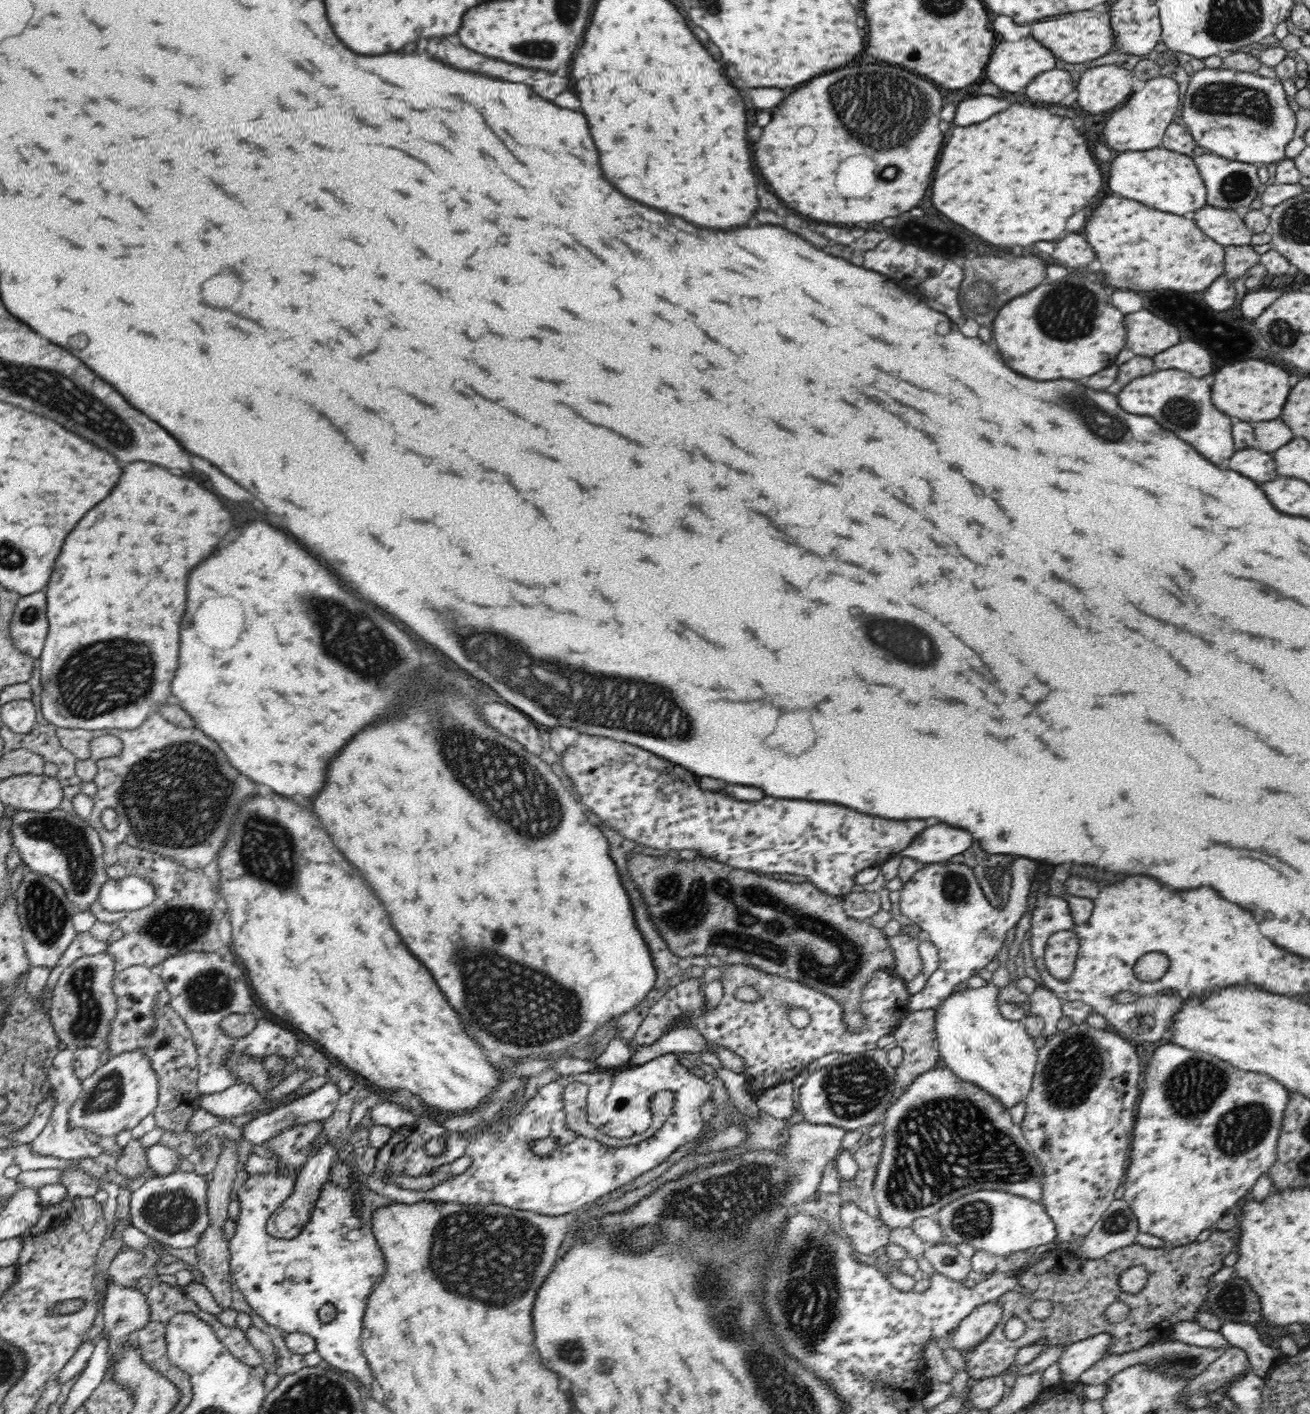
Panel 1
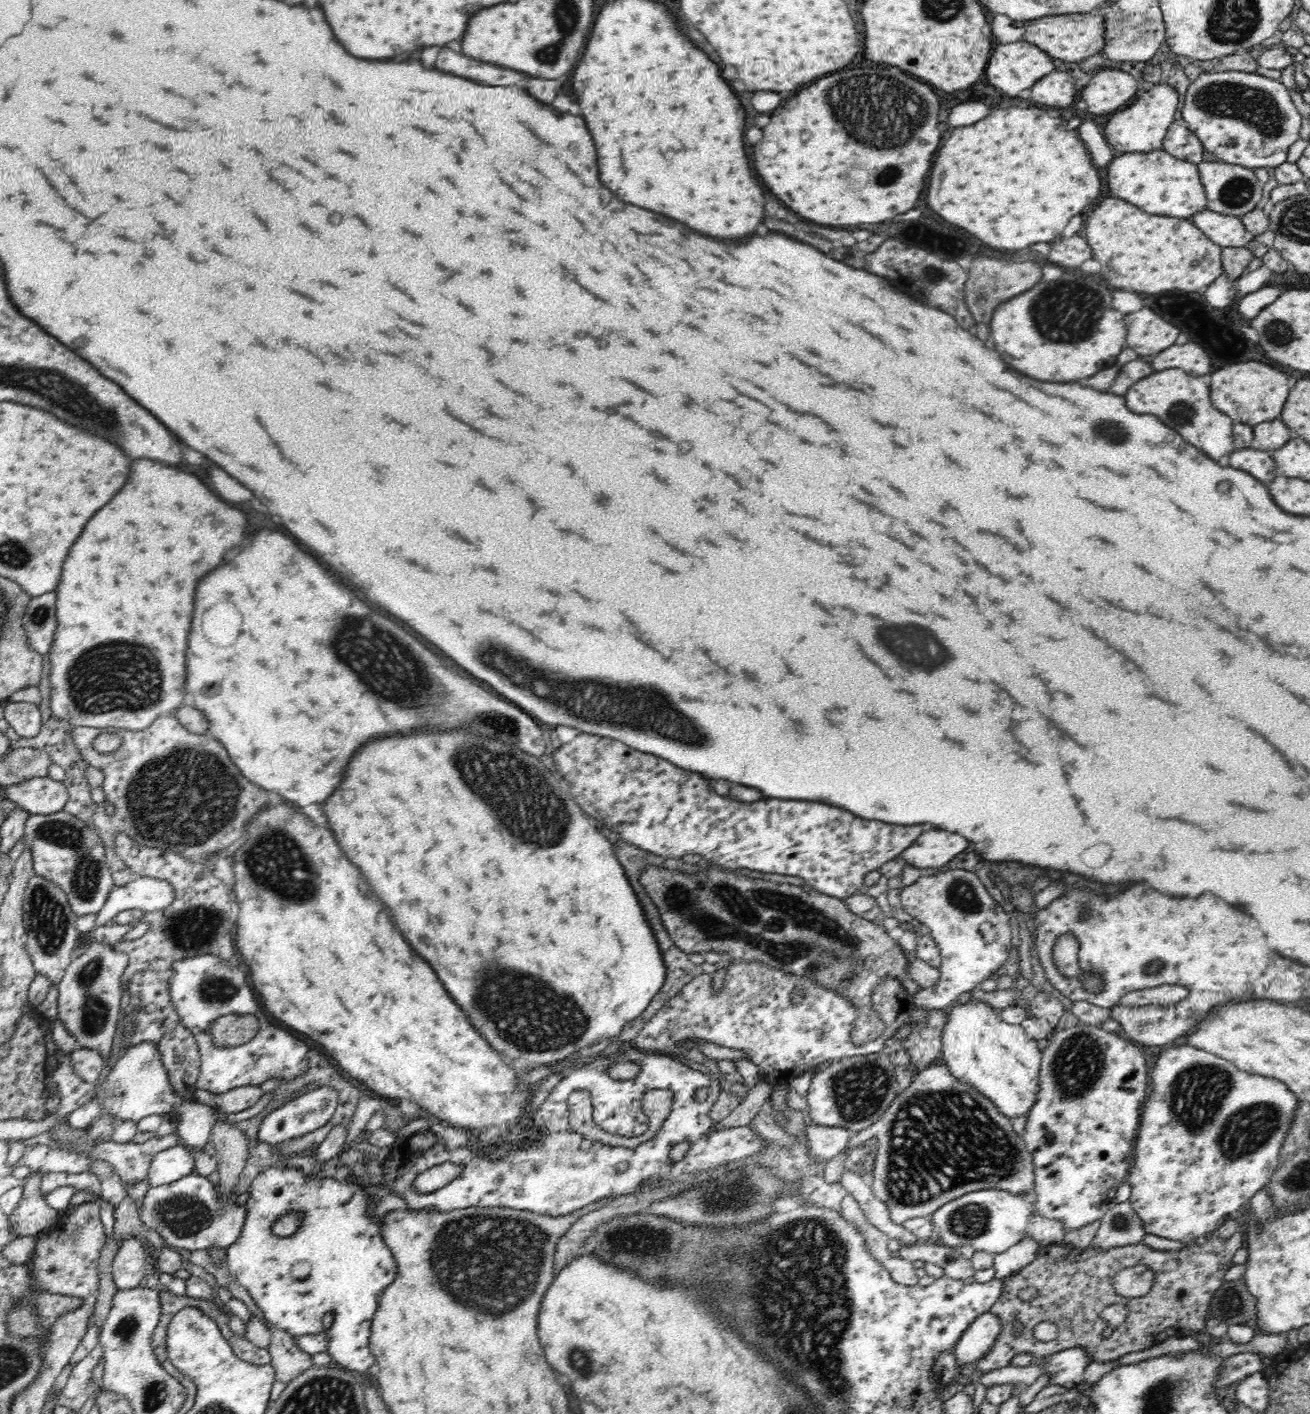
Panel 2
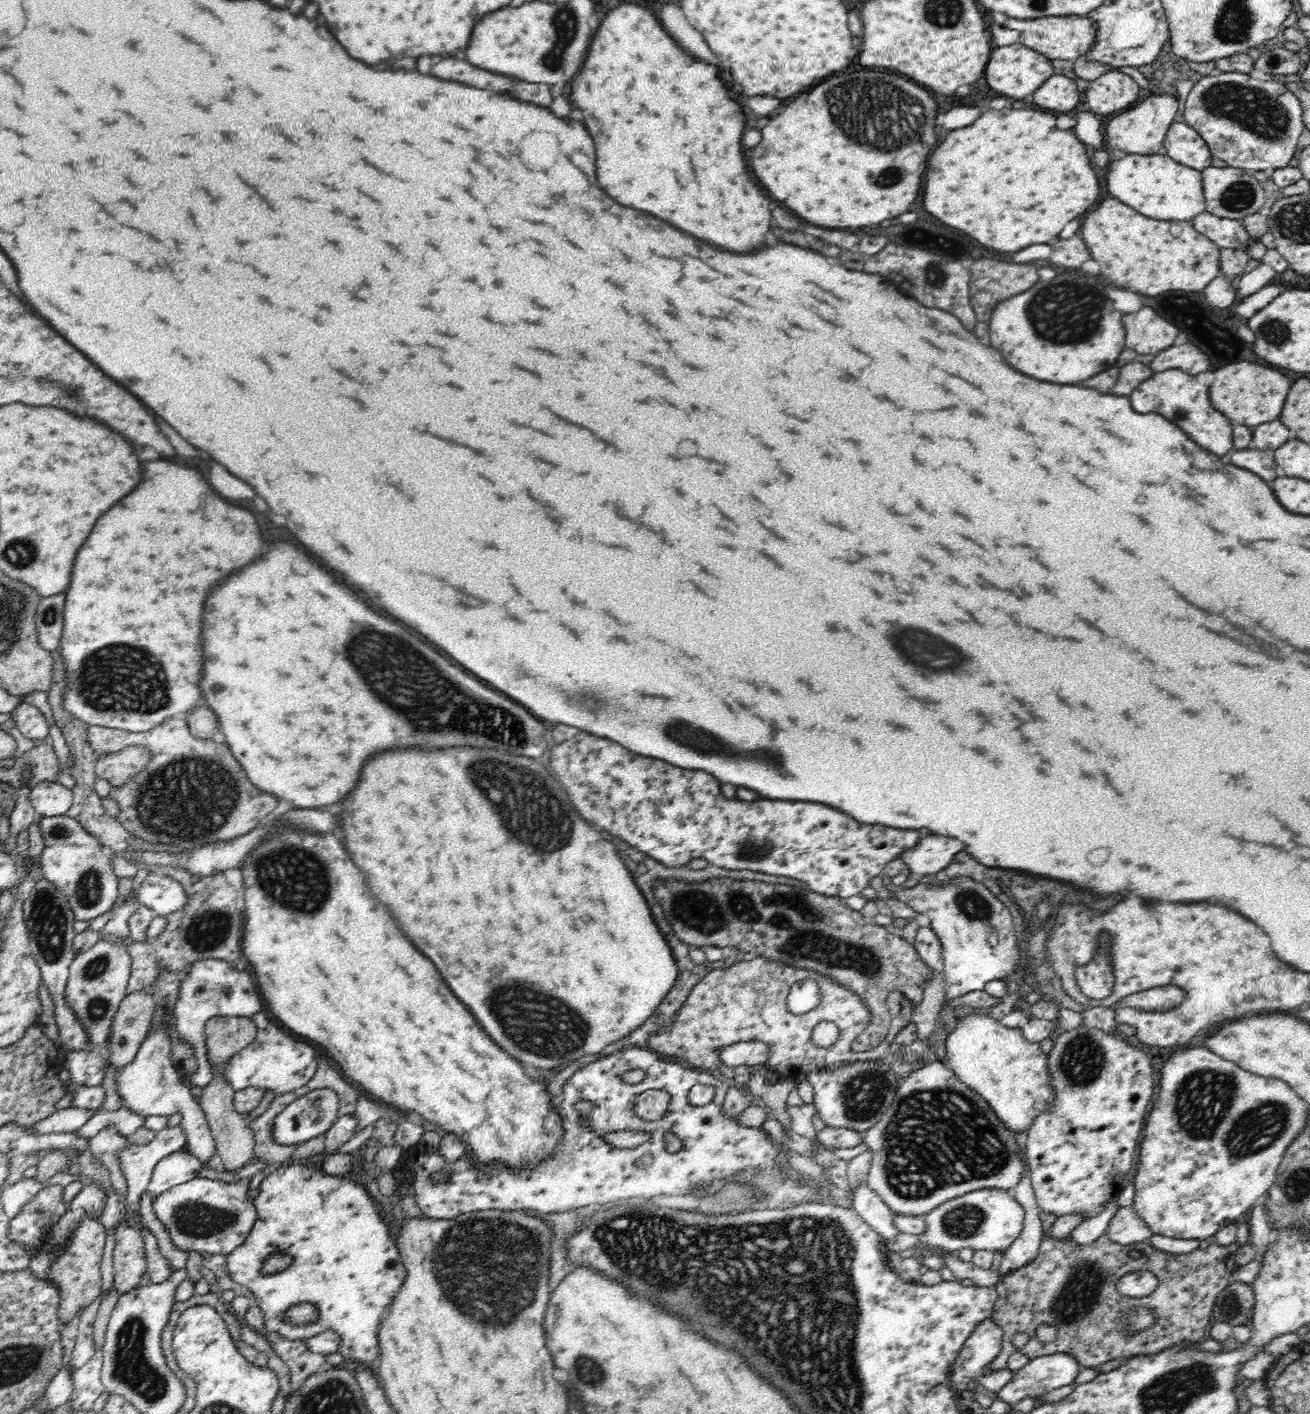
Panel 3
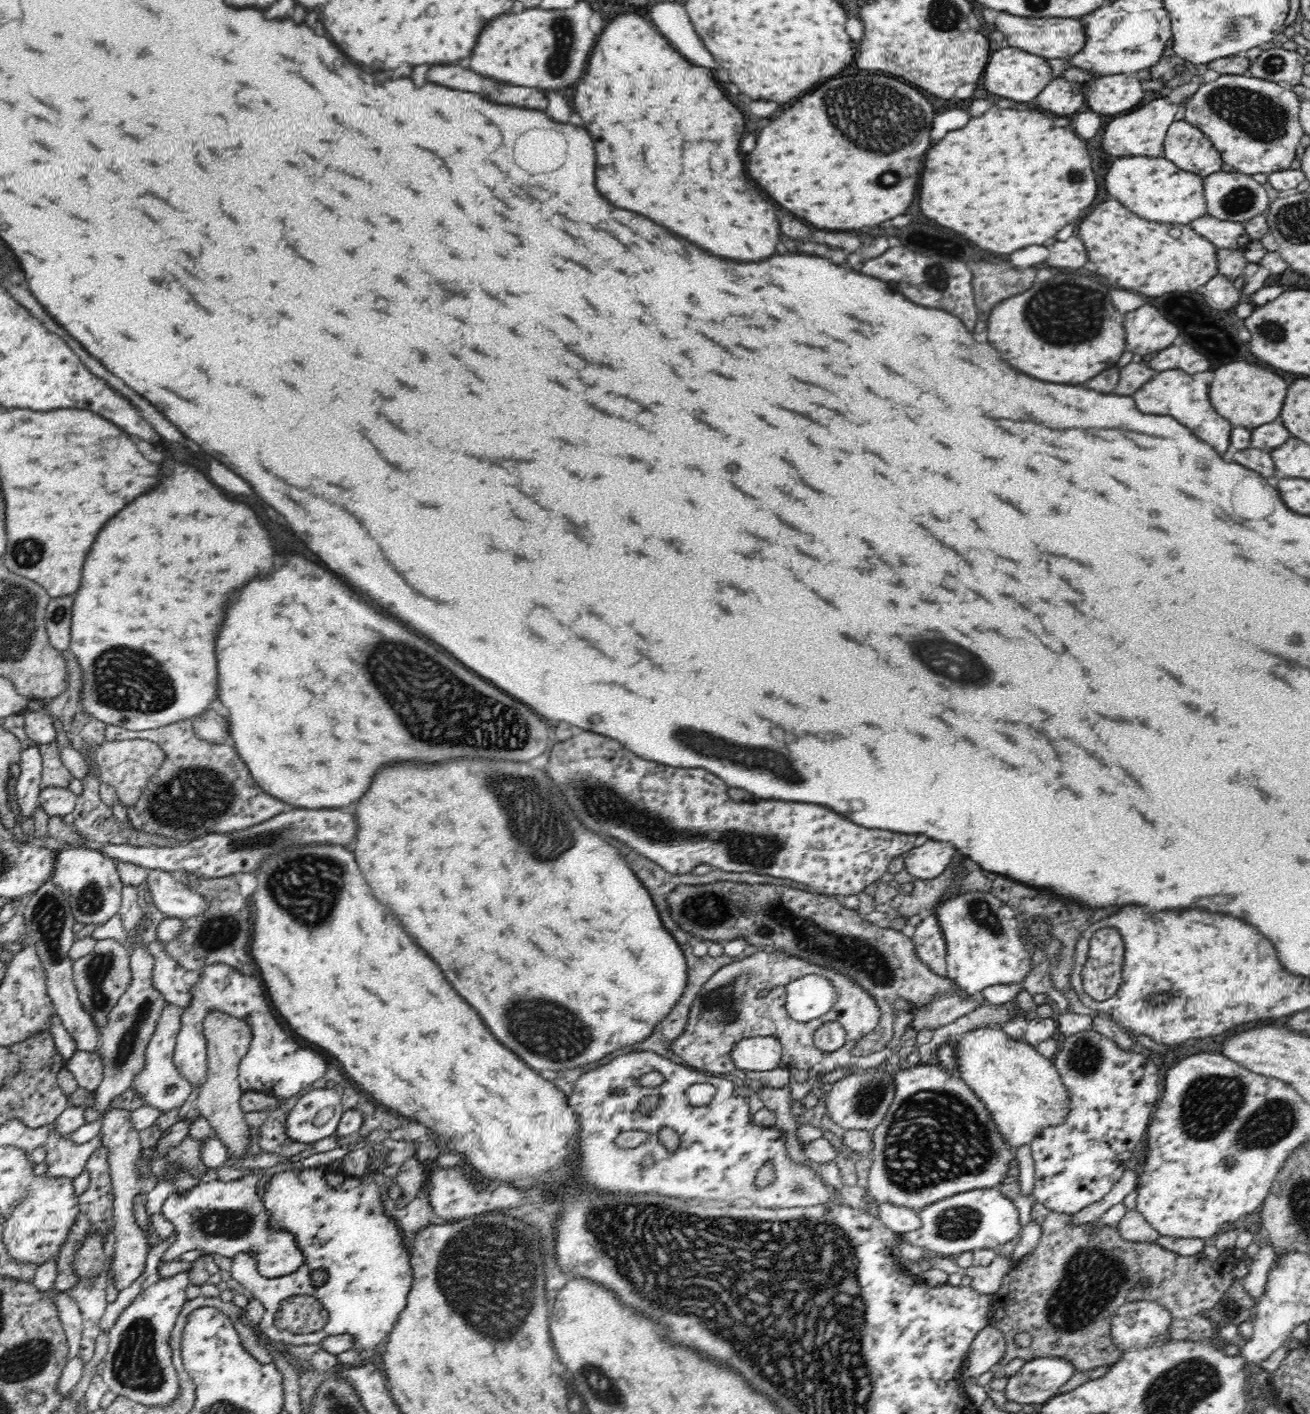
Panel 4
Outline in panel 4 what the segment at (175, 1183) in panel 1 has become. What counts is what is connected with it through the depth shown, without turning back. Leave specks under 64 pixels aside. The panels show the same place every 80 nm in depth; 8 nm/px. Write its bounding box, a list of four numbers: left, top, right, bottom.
[160,1174,304,1278]

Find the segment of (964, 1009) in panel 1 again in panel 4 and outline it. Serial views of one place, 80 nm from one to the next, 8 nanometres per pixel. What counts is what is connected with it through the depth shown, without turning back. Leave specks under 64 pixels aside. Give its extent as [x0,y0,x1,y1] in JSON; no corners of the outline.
[952,1026,1068,1149]

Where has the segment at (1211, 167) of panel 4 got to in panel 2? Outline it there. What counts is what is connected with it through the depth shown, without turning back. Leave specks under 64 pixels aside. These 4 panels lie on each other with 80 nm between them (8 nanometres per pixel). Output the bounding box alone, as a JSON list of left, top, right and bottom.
[1163,121,1204,164]

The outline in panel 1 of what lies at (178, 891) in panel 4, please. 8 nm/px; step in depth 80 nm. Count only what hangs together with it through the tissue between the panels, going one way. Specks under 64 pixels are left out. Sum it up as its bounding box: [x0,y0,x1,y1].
[98,875,154,912]

